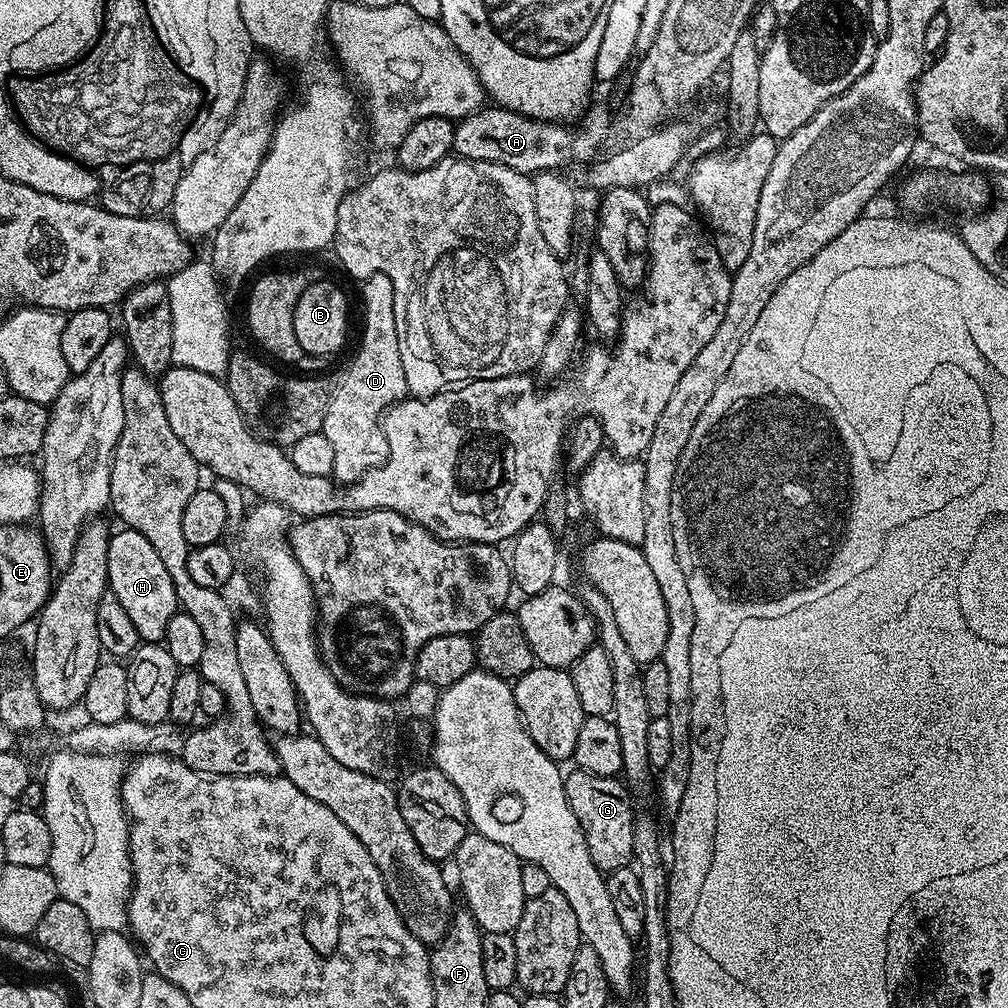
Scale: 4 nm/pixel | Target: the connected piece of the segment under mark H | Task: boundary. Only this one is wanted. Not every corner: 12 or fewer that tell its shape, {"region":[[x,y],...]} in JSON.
{"region":[[140,532],[108,538],[108,587],[141,641],[178,611],[170,570]]}

